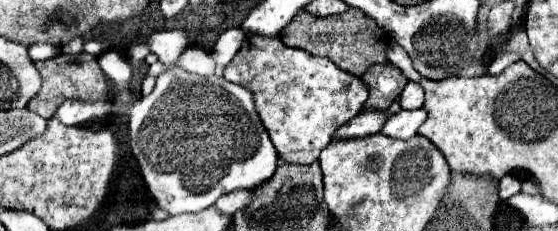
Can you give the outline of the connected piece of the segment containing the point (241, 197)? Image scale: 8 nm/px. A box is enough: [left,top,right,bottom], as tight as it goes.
[215,189,255,215]

